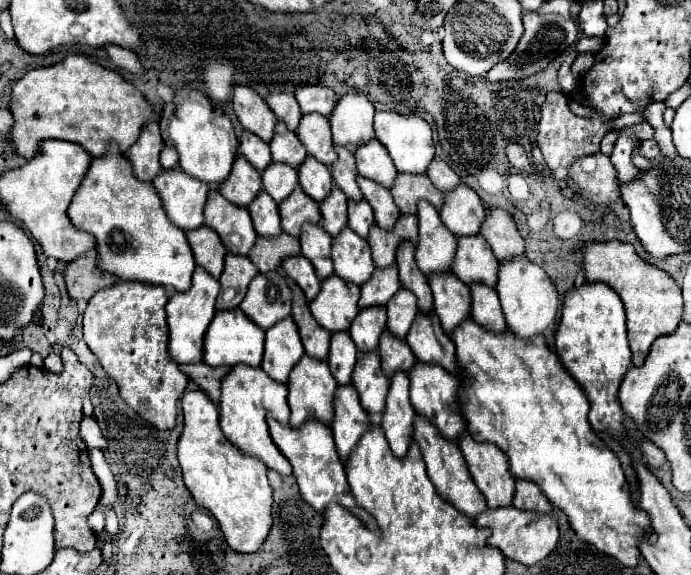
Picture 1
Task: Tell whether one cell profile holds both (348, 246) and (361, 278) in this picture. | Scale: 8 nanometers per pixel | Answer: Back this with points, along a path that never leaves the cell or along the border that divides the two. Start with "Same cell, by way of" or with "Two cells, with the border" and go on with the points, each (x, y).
Same cell, by way of (356, 272)

